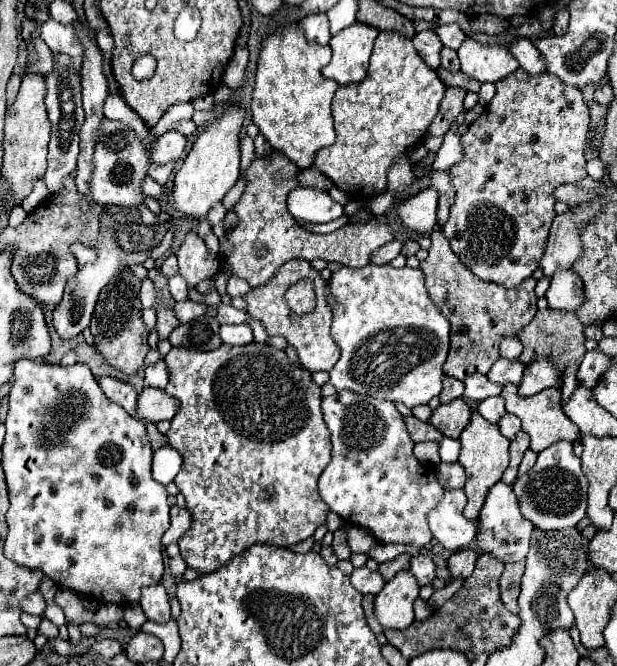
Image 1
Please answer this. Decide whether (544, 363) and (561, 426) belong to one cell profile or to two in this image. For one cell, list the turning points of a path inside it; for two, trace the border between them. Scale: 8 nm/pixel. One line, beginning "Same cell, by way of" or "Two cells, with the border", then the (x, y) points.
Two cells, with the border (518, 386), (518, 393), (524, 397), (534, 396), (535, 394), (538, 394), (539, 392), (546, 390), (547, 388), (561, 389)

